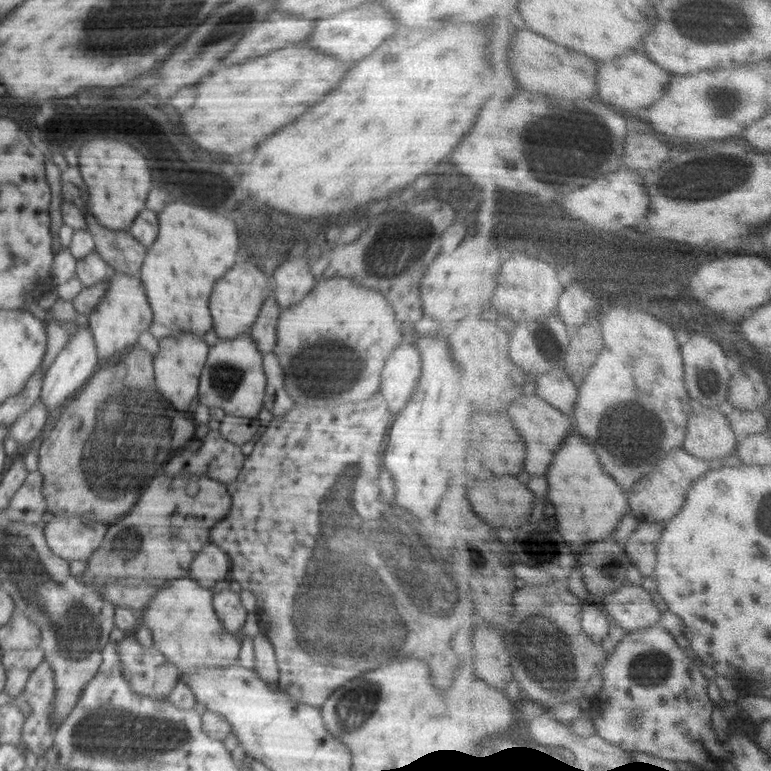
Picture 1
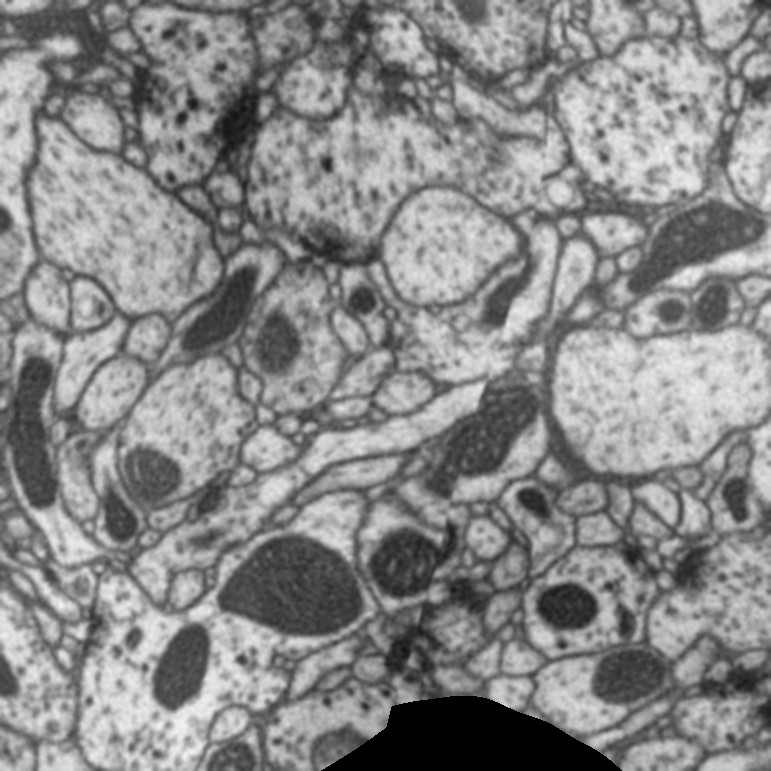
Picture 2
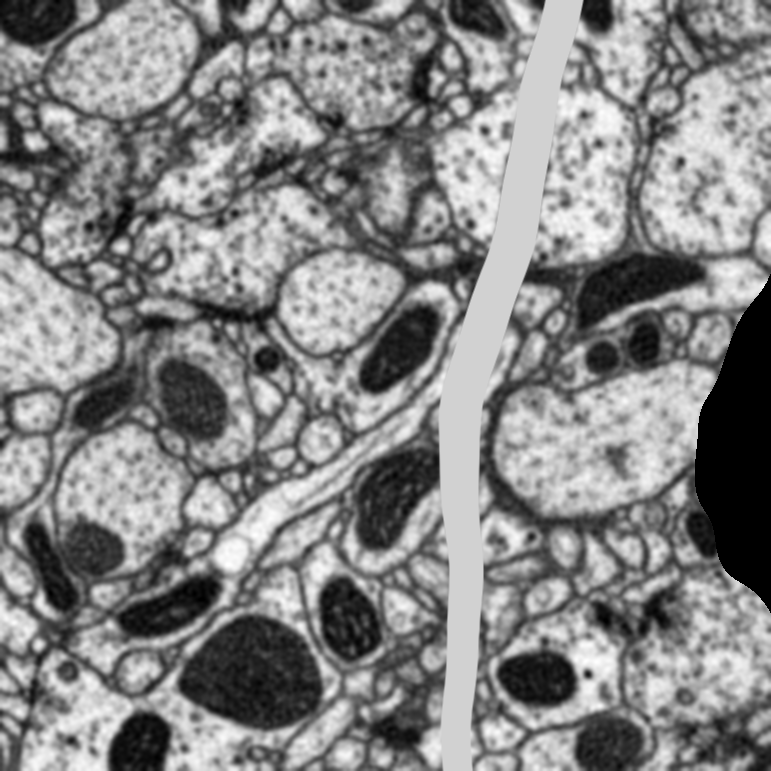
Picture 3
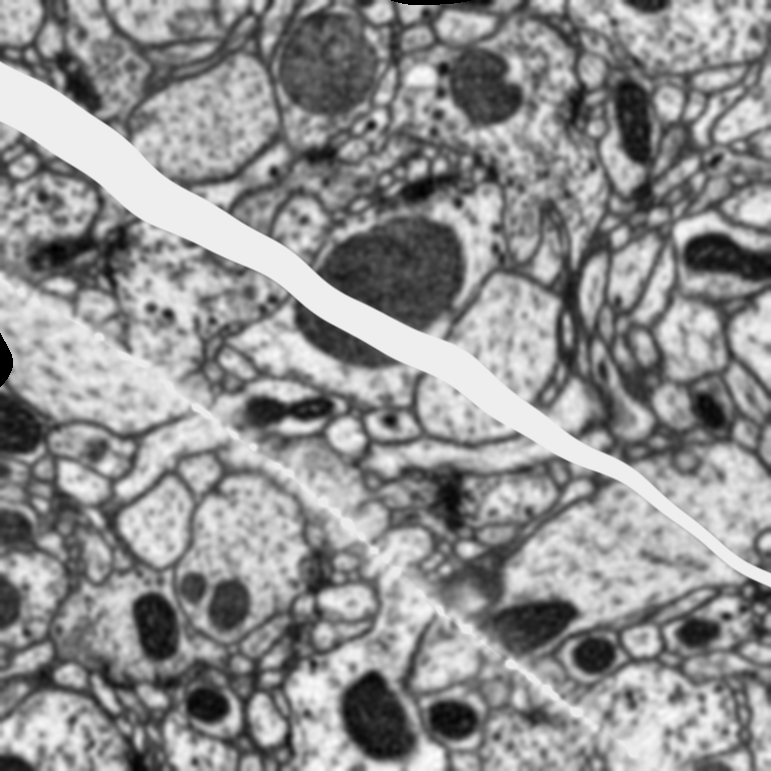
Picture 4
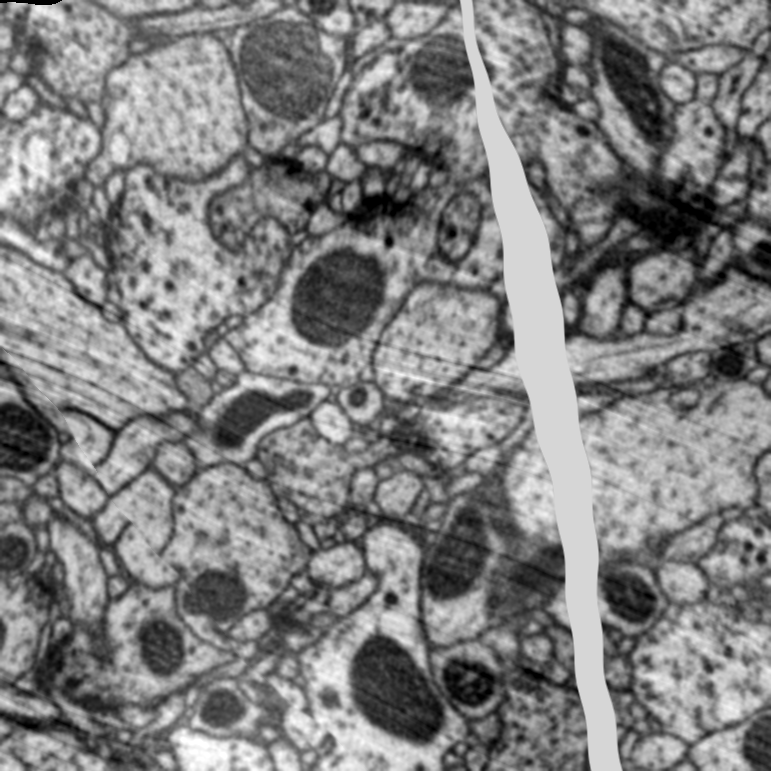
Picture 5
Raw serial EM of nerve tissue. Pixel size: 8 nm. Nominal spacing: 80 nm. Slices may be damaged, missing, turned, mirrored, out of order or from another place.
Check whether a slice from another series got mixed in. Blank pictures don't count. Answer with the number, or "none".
1

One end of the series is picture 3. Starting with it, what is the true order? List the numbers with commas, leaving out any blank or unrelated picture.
3, 2, 5, 4

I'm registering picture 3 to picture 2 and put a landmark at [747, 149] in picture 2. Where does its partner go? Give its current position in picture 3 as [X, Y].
[660, 190]

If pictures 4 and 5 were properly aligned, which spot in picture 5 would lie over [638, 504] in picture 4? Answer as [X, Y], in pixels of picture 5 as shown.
[639, 426]

